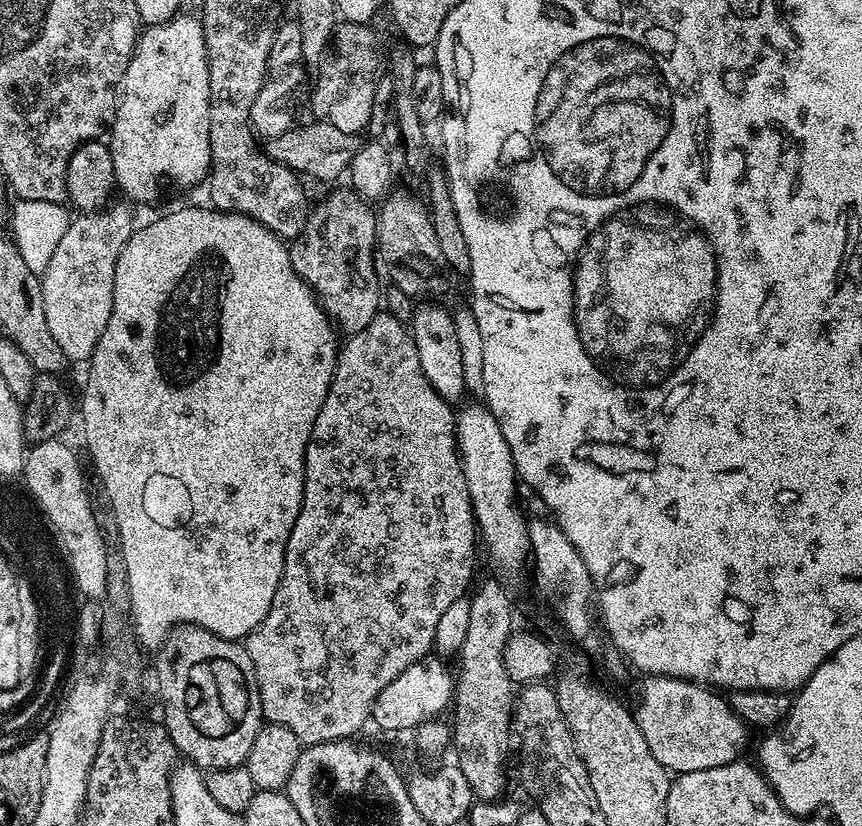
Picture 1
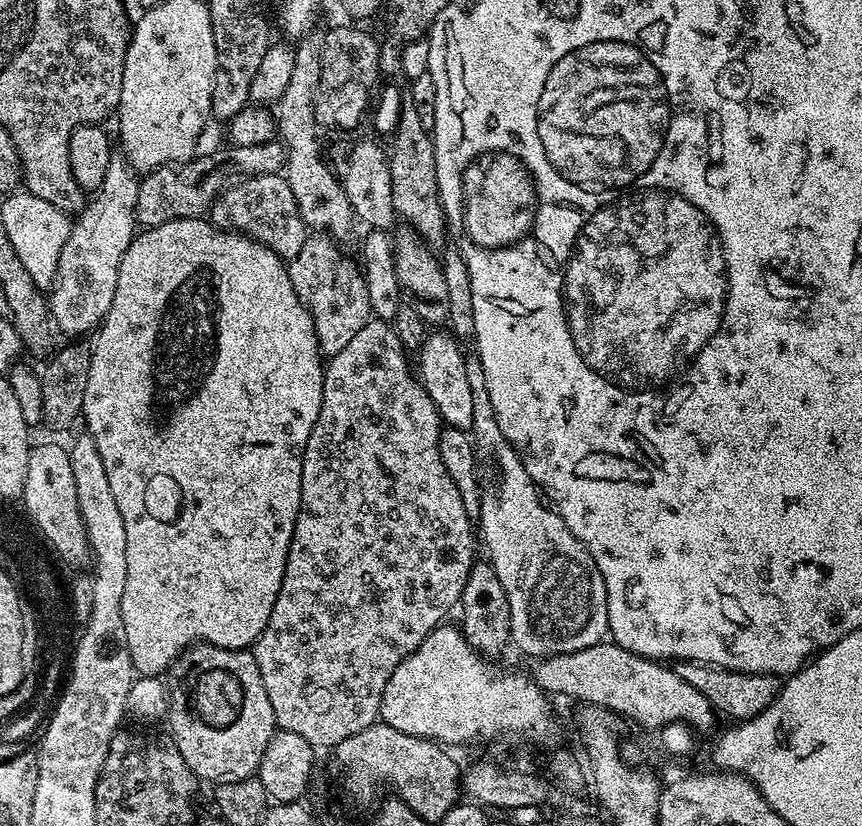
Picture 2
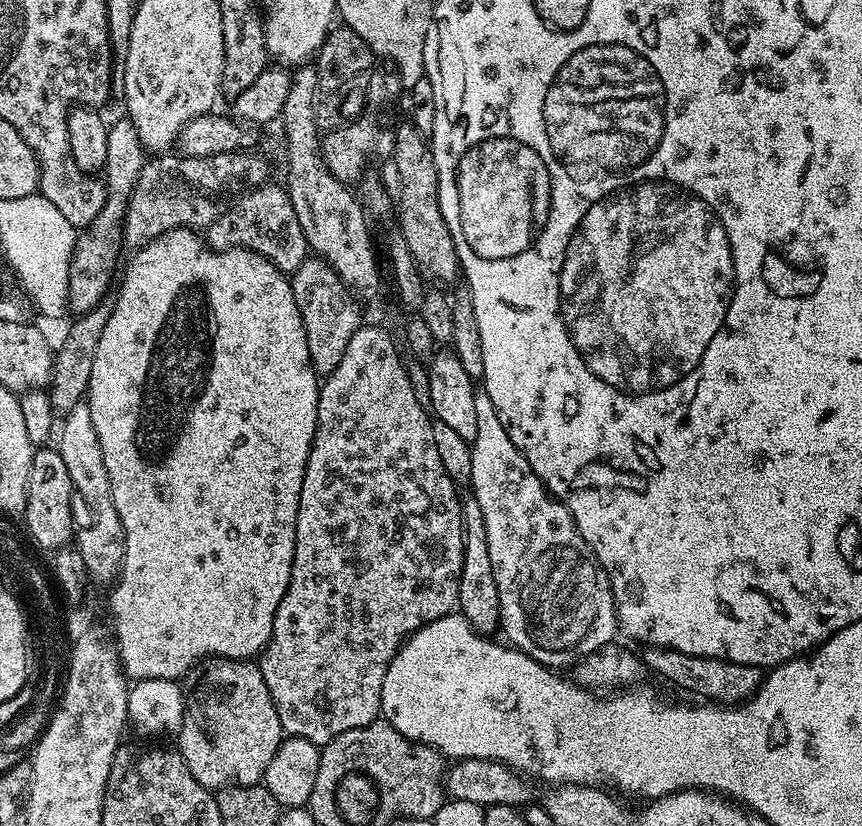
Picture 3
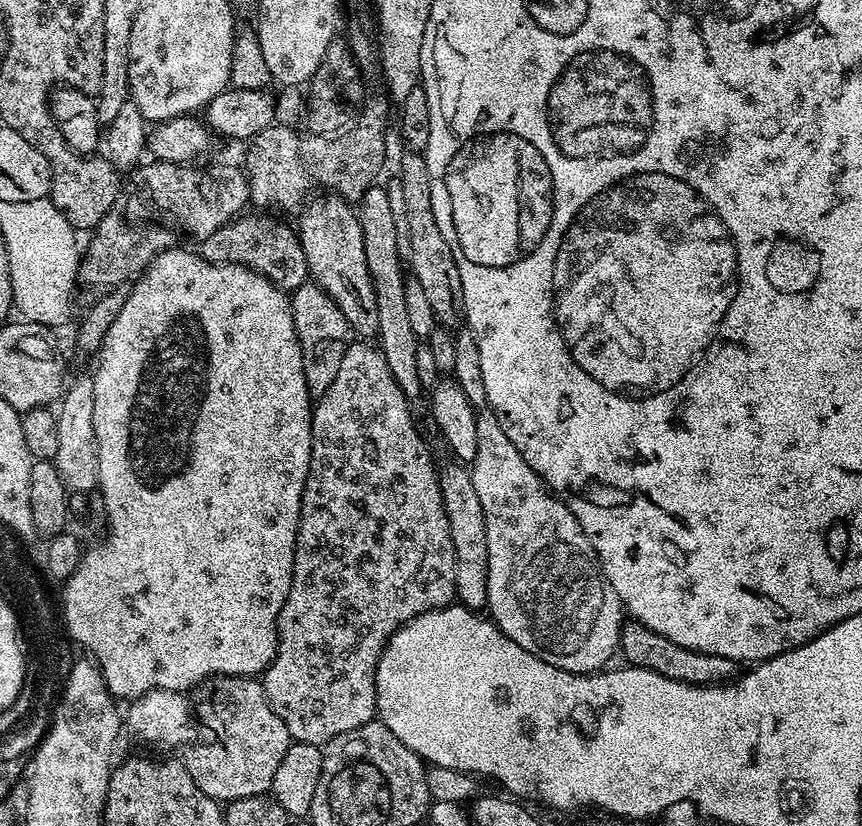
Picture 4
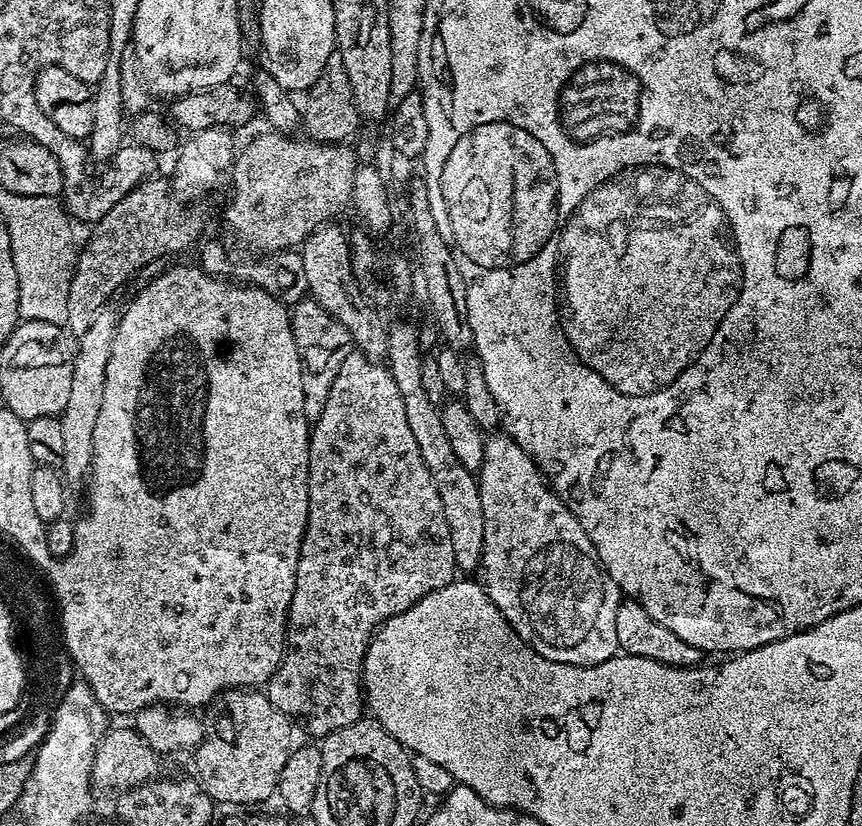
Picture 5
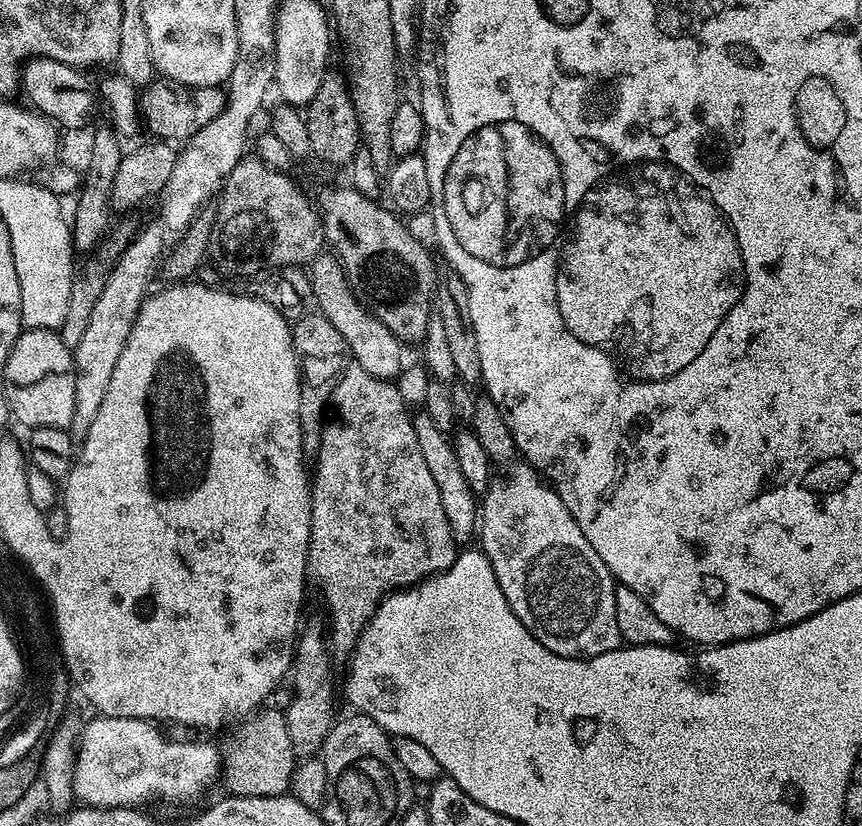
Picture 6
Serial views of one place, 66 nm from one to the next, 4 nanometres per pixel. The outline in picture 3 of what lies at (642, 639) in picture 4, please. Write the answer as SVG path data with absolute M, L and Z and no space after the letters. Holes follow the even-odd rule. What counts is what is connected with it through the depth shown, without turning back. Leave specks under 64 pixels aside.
M656 645L645 647L641 651L640 657L651 673L654 671L672 685L698 695L695 697L725 706L735 706L751 699L764 677L763 669L756 665L730 663L728 660L682 654L681 651L673 648L662 648Z

